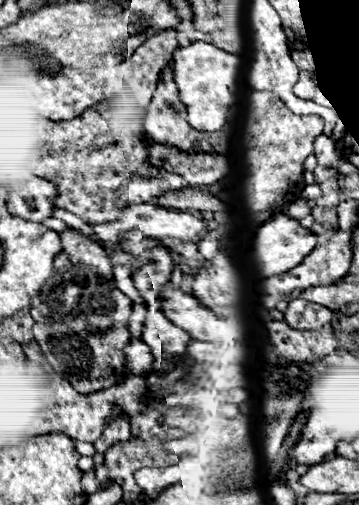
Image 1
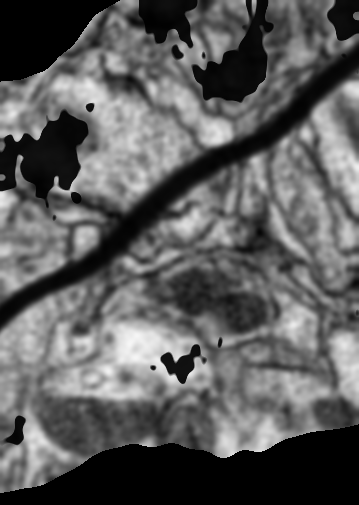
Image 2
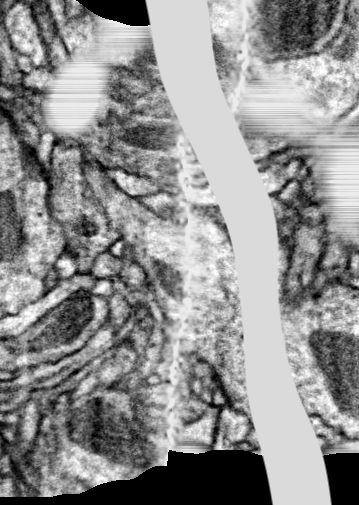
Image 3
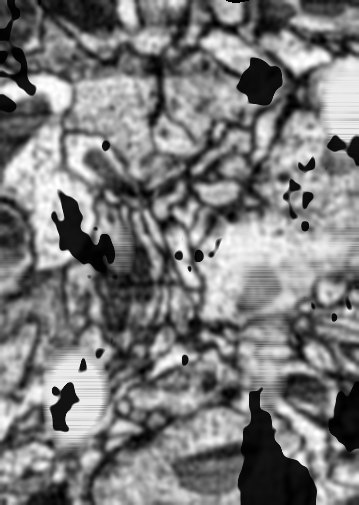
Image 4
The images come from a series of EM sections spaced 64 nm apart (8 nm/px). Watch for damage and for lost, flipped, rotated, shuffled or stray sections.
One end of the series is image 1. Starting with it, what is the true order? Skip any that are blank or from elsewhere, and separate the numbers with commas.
1, 2, 4, 3

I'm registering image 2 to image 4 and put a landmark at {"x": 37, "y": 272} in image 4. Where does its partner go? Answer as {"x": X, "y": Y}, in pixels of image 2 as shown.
{"x": 218, "y": 375}

